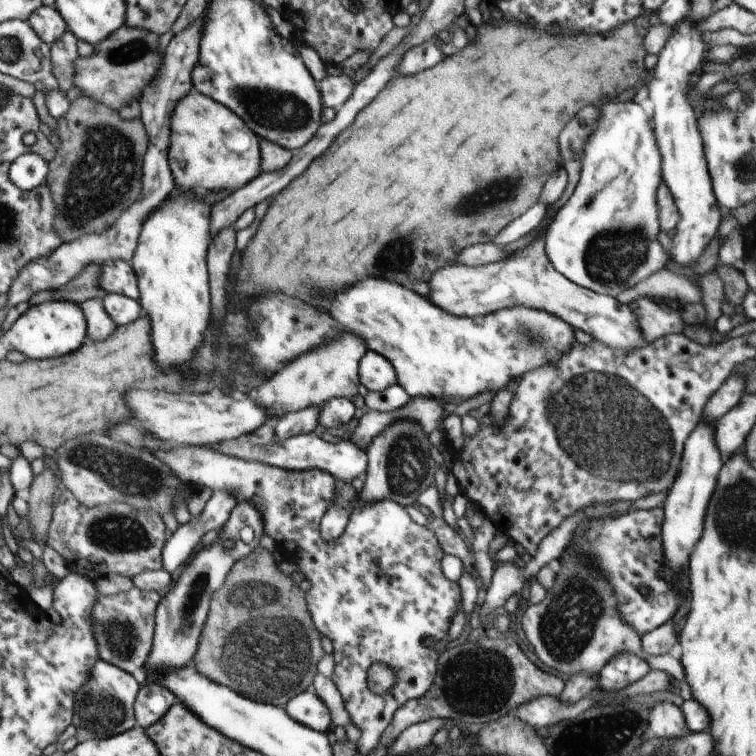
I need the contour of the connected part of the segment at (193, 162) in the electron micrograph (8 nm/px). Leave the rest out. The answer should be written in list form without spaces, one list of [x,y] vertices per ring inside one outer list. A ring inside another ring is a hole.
[[[192,90],[174,108],[170,122],[170,170],[178,186],[200,188],[208,192],[238,190],[261,171],[259,137],[227,106]],[[188,166],[188,174],[186,174]]]

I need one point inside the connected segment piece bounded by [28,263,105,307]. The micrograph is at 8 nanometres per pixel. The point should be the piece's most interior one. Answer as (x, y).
(84, 286)

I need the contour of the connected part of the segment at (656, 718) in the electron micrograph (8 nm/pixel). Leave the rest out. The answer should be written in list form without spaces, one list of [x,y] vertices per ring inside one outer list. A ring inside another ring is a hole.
[[[669,700],[652,702],[648,724],[658,738],[682,738],[689,733],[682,709]]]

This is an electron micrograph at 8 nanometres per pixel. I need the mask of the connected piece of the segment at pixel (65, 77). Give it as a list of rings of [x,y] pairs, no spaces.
[[[68,30],[51,44],[52,74],[65,92],[74,86],[74,62],[79,56],[76,44],[78,39]]]

